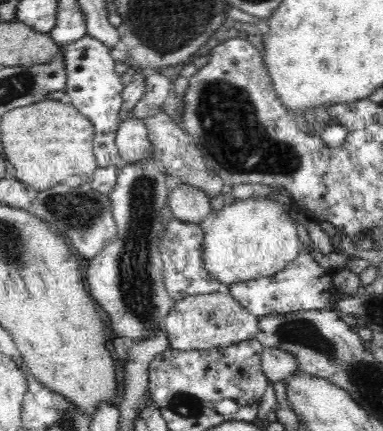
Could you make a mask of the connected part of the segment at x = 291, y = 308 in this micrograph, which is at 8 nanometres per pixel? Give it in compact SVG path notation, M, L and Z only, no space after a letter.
M302 251L276 276L259 277L246 283L230 284L228 289L230 295L245 307L248 313L258 318L272 314L282 315L302 310L324 309L324 307L333 309L335 305L330 302L330 289L334 286L332 282L334 272L320 266L311 254Z

